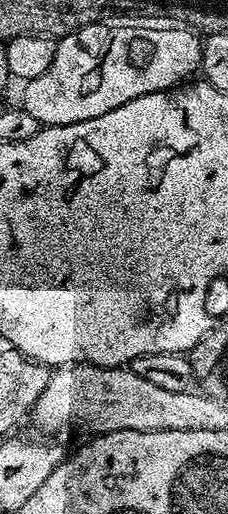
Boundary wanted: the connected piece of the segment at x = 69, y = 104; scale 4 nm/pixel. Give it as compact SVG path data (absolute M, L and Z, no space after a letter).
M103 24L89 25L70 32L56 43L49 70L45 70L41 78L33 78L22 85L21 107L33 114L40 126L85 122L89 118L101 118L101 114L109 114L109 110L117 110L117 106L125 106L125 102L133 98L182 85L188 78L194 77L191 76L194 72L196 75L200 71L202 62L203 40L187 28L137 30L110 28Z

